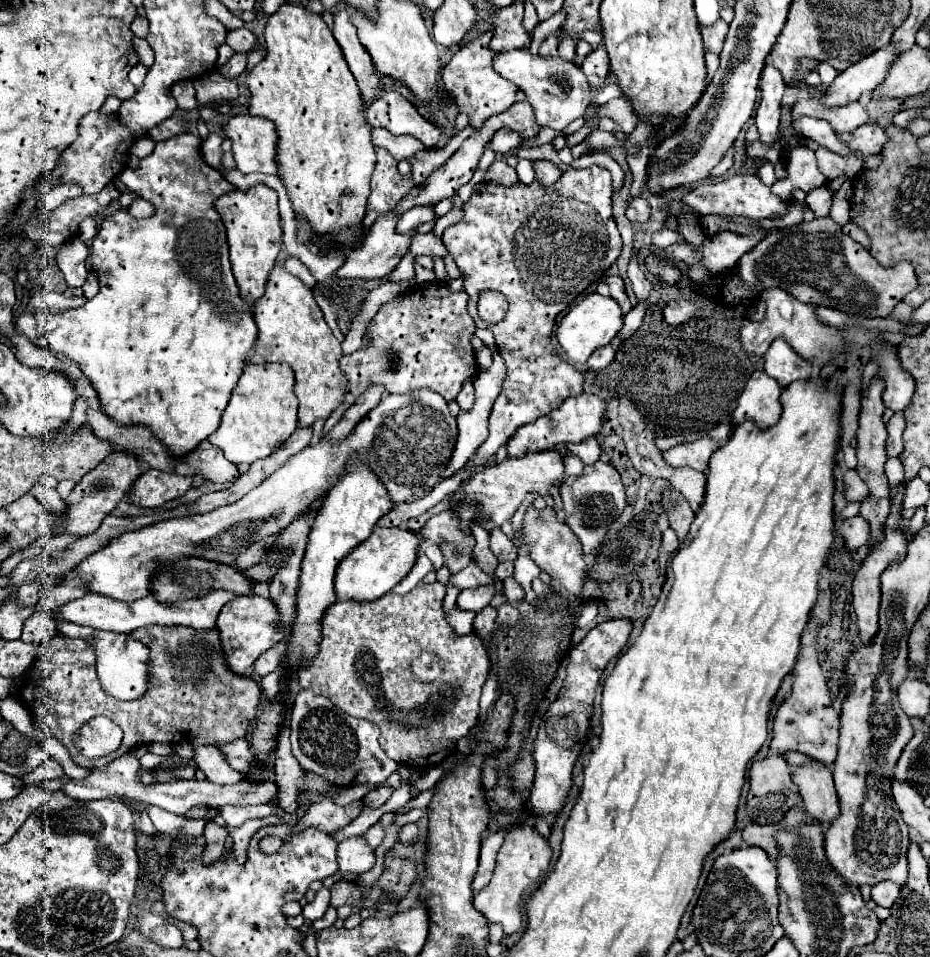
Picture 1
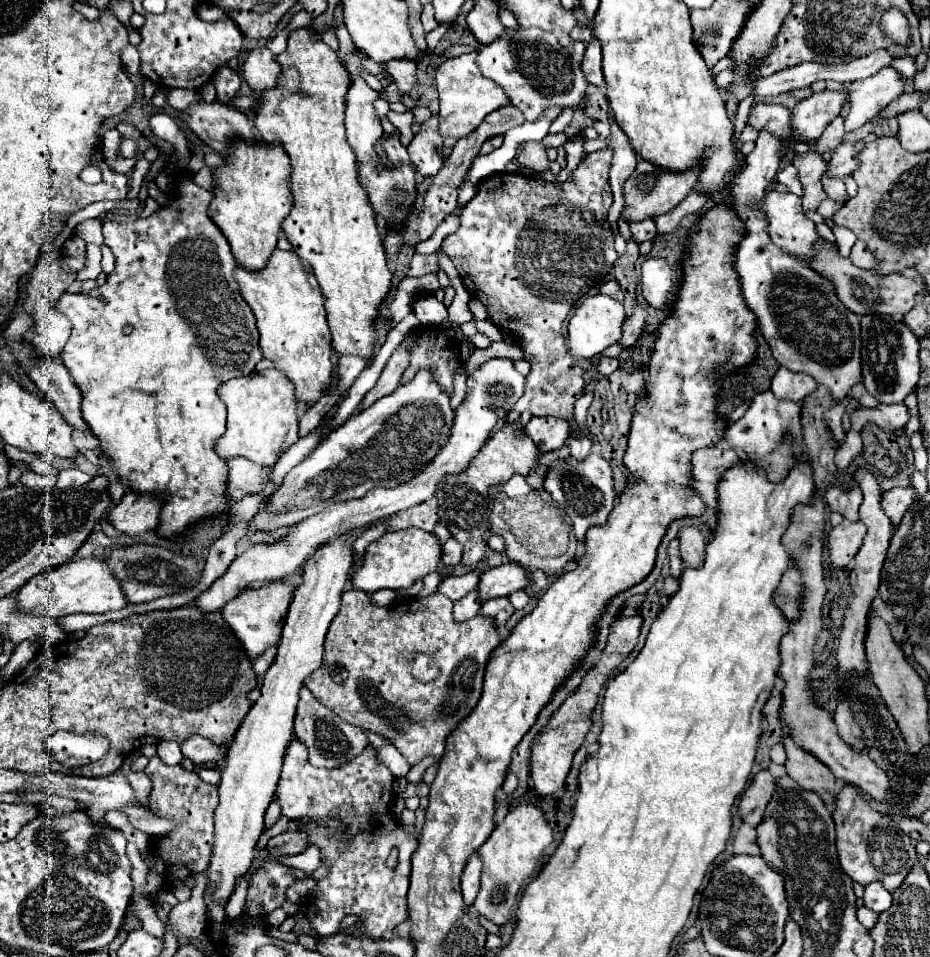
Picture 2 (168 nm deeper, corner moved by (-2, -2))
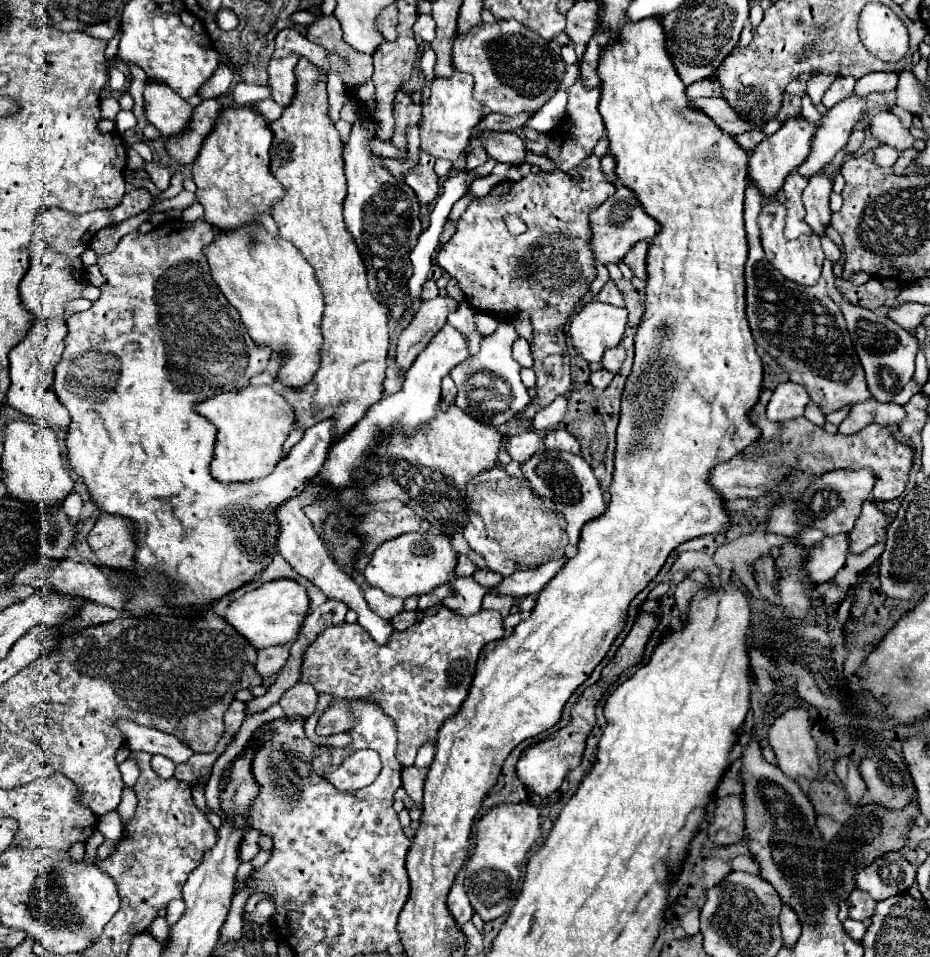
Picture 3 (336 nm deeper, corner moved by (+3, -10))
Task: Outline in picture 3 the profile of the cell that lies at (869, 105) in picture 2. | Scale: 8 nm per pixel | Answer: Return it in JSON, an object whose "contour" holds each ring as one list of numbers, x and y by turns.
{"contour":[[850,93,844,101,834,105,818,123,818,133,812,139,812,149,806,161,798,167,798,173,812,177,822,171,830,159,846,147,848,137,866,113,866,99,862,95]]}

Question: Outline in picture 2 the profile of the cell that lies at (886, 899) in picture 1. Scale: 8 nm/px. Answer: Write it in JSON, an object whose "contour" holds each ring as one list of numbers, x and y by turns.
{"contour":[[869,883,865,885,865,895,863,895,863,905,875,913,883,913,891,905,893,897,891,893,881,885,881,883]]}

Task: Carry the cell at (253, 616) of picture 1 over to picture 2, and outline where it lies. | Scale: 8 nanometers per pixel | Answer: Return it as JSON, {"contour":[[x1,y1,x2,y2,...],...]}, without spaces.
{"contour":[[283,581,265,583,257,589,249,587,249,591,241,591,241,595,237,595,237,599,231,599,221,609,223,619,231,625,235,635,241,639,249,659,257,659,269,645,279,643,285,615,293,601,293,591,295,591,295,585,291,585,291,583,283,583]]}

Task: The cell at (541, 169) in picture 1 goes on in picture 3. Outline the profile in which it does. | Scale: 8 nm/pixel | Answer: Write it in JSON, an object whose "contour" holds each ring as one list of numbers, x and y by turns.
{"contour":[[500,133,500,135,484,135,482,147,488,155,500,163,522,165,526,161,528,149,526,143,516,133]]}

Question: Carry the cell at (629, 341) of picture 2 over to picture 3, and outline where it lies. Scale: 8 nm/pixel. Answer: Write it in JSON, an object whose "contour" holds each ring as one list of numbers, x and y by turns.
{"contour":[[616,345,616,347,610,347,604,357,602,357,602,365,604,369,612,371,612,373,618,373,618,369,622,367,622,361,626,359,626,351,622,345]]}

